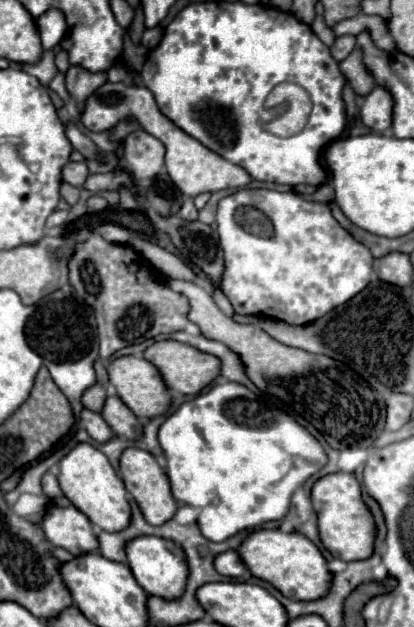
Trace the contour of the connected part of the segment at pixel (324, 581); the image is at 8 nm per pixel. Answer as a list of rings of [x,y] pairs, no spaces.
[[[256,530],[242,542],[238,554],[256,578],[270,582],[276,590],[292,600],[318,600],[320,596],[328,594],[332,584],[326,558],[318,546],[300,532],[286,534],[280,530]]]

